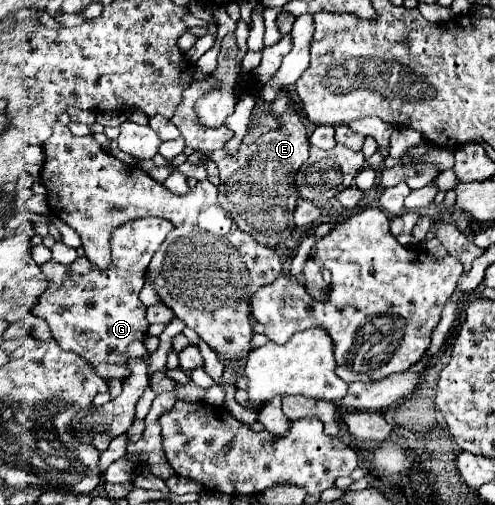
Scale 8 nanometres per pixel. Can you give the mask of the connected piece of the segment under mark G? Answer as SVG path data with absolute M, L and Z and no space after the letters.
M142 217L116 227L110 235L112 263L104 271L92 265L86 257L78 257L70 265L62 265L54 259L42 265L42 273L48 277L48 289L46 295L42 295L42 303L38 303L32 309L32 315L42 317L50 325L52 337L60 343L62 349L82 355L86 361L92 363L96 373L104 379L124 379L130 375L130 369L126 367L130 359L150 357L150 351L144 347L144 337L148 335L146 307L138 299L138 293L142 291L146 269L152 255L156 253L156 249L162 245L162 241L170 231L172 231L172 223L166 223L166 219L158 219L158 217Z

